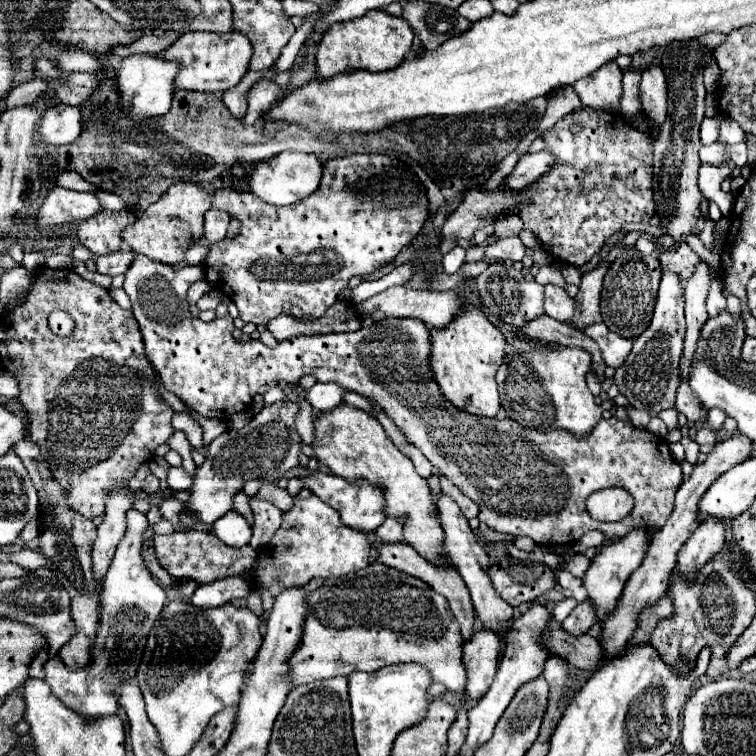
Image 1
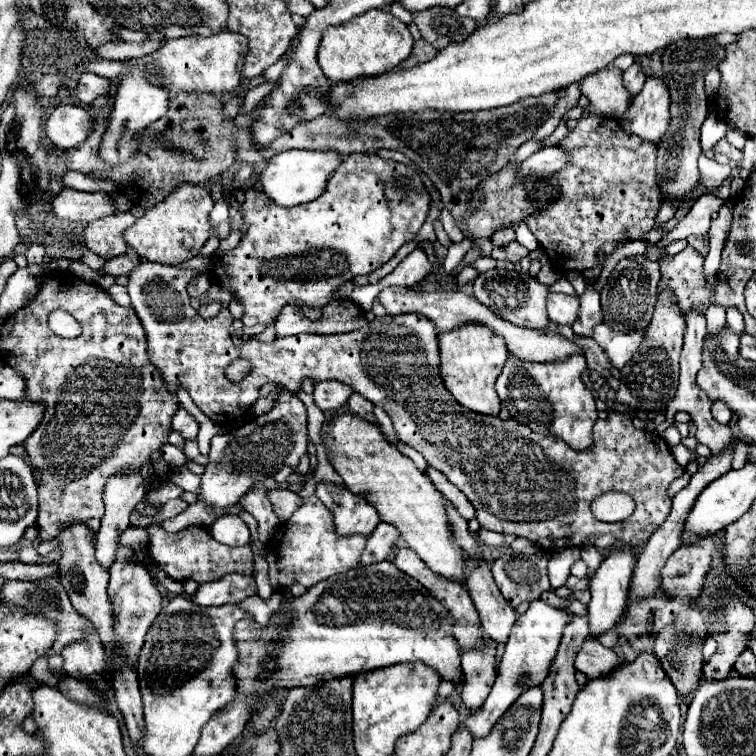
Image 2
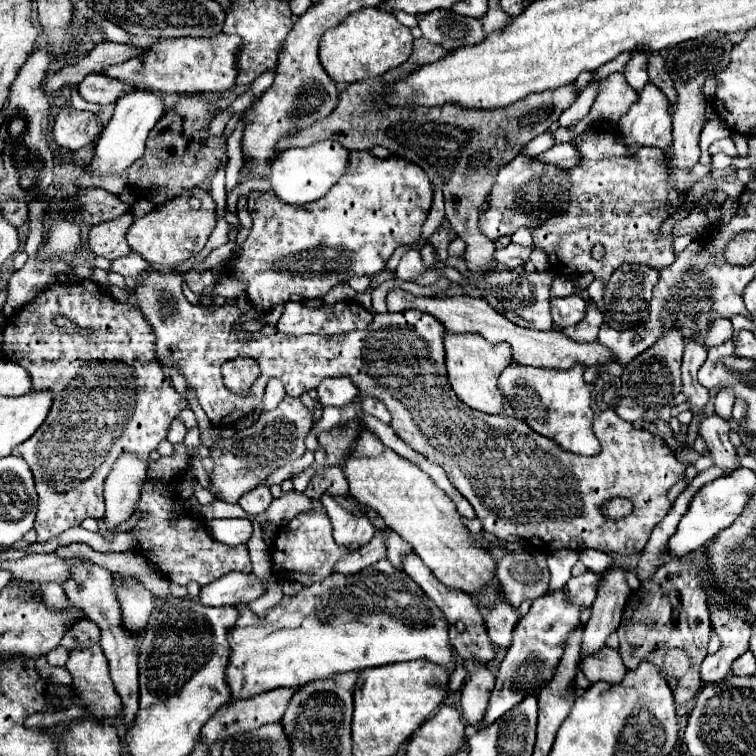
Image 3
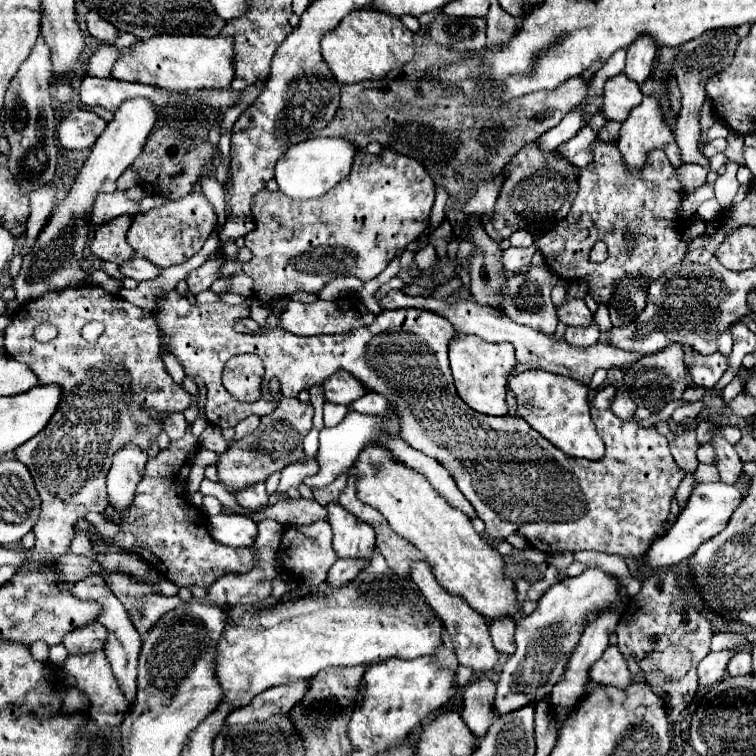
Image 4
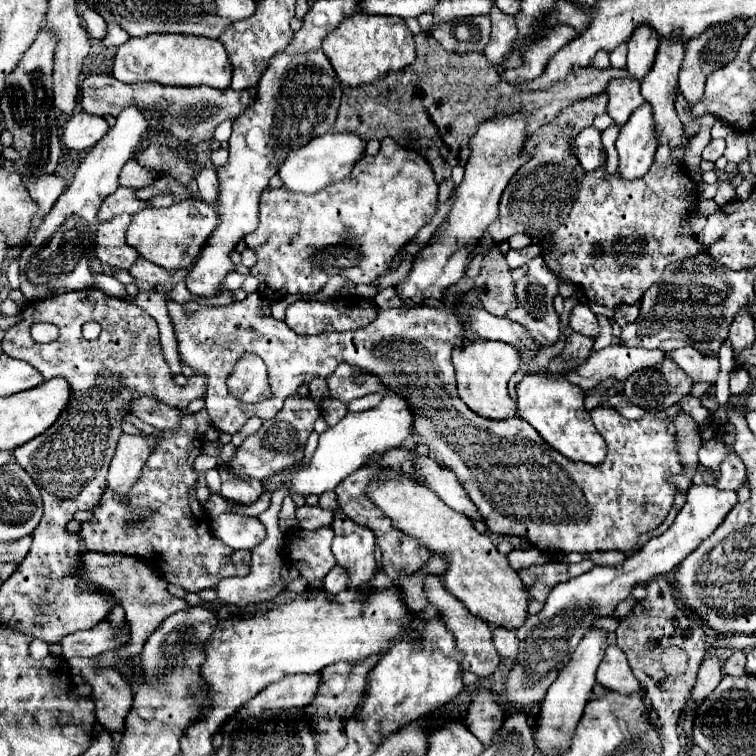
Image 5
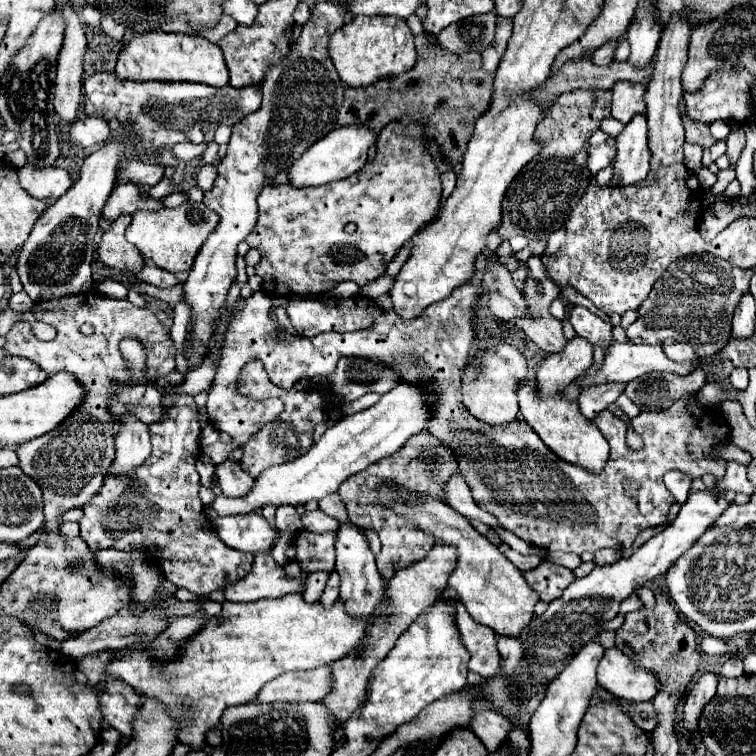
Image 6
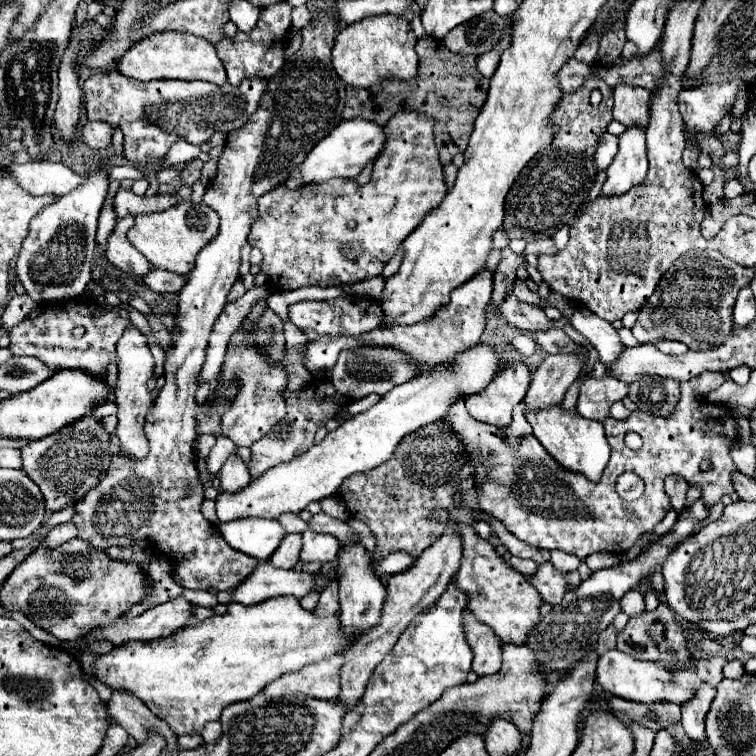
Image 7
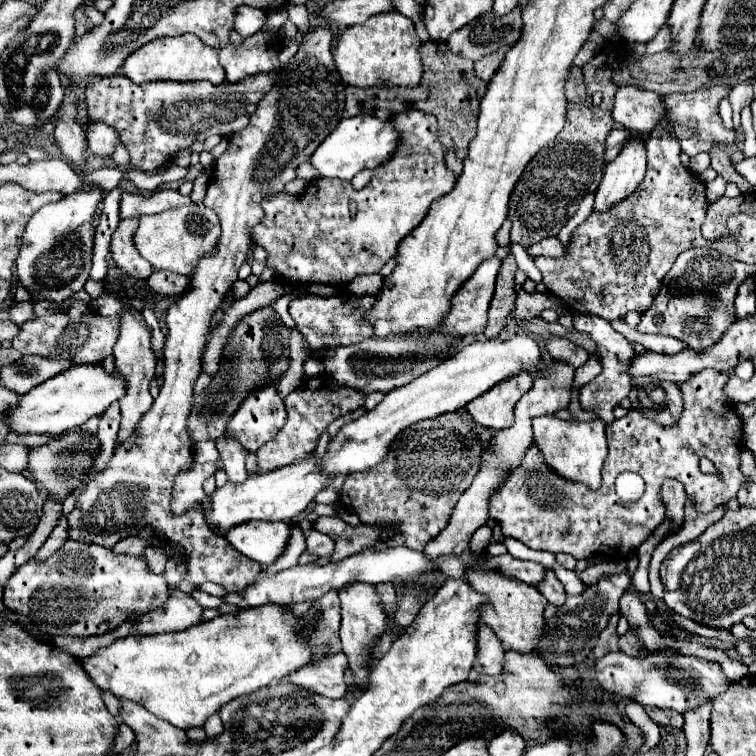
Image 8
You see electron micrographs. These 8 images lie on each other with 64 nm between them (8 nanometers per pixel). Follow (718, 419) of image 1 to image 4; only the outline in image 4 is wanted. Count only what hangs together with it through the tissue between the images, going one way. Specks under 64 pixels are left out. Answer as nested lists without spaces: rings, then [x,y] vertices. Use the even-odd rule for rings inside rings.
[[[736,376],[726,388],[724,388],[724,402],[730,402],[734,396],[738,396],[744,390],[744,378]]]

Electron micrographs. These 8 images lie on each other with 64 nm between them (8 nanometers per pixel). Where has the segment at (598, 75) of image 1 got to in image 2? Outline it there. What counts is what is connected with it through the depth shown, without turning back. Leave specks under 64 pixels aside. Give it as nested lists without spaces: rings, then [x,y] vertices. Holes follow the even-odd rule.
[[[618,68],[600,70],[592,76],[586,76],[582,80],[582,94],[590,100],[588,114],[608,116],[614,120],[622,118],[622,114],[628,110],[628,104],[632,102],[630,92],[622,84]]]

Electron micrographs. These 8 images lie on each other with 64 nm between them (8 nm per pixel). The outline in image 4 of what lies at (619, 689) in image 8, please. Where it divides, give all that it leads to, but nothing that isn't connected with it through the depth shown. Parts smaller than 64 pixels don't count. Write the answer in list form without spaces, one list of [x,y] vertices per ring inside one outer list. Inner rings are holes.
[[[608,646],[606,652],[602,654],[602,658],[592,666],[590,678],[598,684],[624,690],[624,688],[630,686],[634,676],[630,674],[622,652],[616,646]]]

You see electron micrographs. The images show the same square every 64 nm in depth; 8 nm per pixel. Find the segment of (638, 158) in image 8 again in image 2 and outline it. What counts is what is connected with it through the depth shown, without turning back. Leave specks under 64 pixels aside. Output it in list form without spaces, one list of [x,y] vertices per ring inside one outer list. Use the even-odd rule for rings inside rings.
[[[648,78],[642,92],[634,96],[628,112],[624,112],[620,126],[628,134],[660,144],[670,124],[670,94],[662,78]]]

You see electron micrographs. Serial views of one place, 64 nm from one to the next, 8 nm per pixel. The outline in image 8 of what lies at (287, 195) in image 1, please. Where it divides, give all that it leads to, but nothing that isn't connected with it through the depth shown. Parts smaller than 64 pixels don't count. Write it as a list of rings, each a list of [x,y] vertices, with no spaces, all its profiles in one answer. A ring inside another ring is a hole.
[[[358,114],[358,116],[342,120],[334,128],[334,132],[324,140],[324,144],[320,144],[320,148],[316,148],[310,162],[320,172],[322,178],[352,180],[356,176],[356,172],[360,172],[364,168],[374,170],[374,168],[382,166],[384,162],[388,162],[396,154],[398,144],[400,144],[400,134],[394,128],[392,120],[384,122],[376,116]]]

